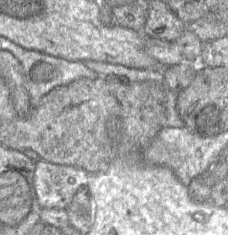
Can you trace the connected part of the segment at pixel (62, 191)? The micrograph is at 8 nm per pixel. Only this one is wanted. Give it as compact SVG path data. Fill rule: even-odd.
M36 161L34 188L41 209L66 209L79 188L87 185L90 175L78 167Z

